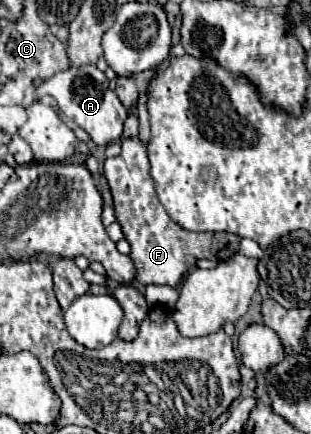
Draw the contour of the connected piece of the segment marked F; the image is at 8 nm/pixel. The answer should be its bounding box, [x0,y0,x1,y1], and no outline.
[104,136,240,286]

